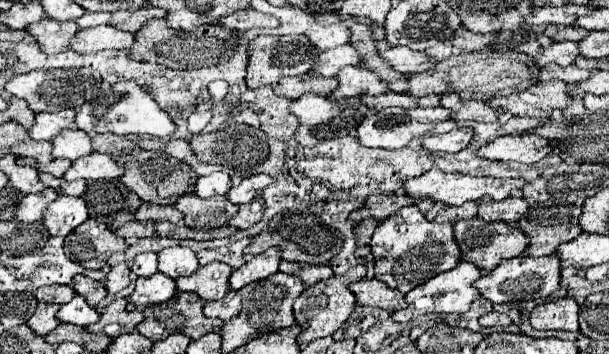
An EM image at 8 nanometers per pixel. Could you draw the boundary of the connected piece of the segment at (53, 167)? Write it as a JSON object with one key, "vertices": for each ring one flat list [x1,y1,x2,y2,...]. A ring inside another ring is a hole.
{"vertices":[[53,159,53,161,47,163,47,165,39,165,37,171,39,171,39,173,51,173,51,175,55,175,55,177,63,177,63,173,67,171,69,165,71,165,69,159]]}

